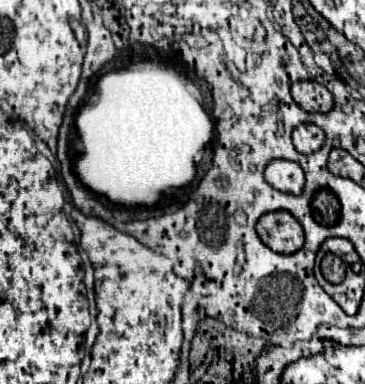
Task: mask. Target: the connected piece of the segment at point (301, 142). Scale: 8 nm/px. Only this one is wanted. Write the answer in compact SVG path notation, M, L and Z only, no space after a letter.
M304 123L292 131L294 147L298 153L316 153L324 147L324 131L314 123Z

